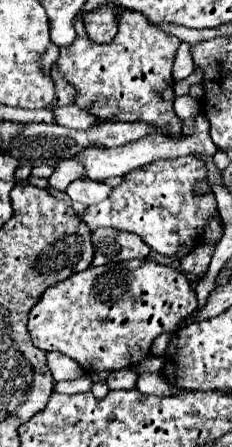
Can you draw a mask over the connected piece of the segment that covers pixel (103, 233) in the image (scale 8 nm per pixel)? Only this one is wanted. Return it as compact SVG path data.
M100 227L92 235L94 261L92 265L106 265L108 261L130 261L150 253L148 245L134 233L124 233L110 227Z

